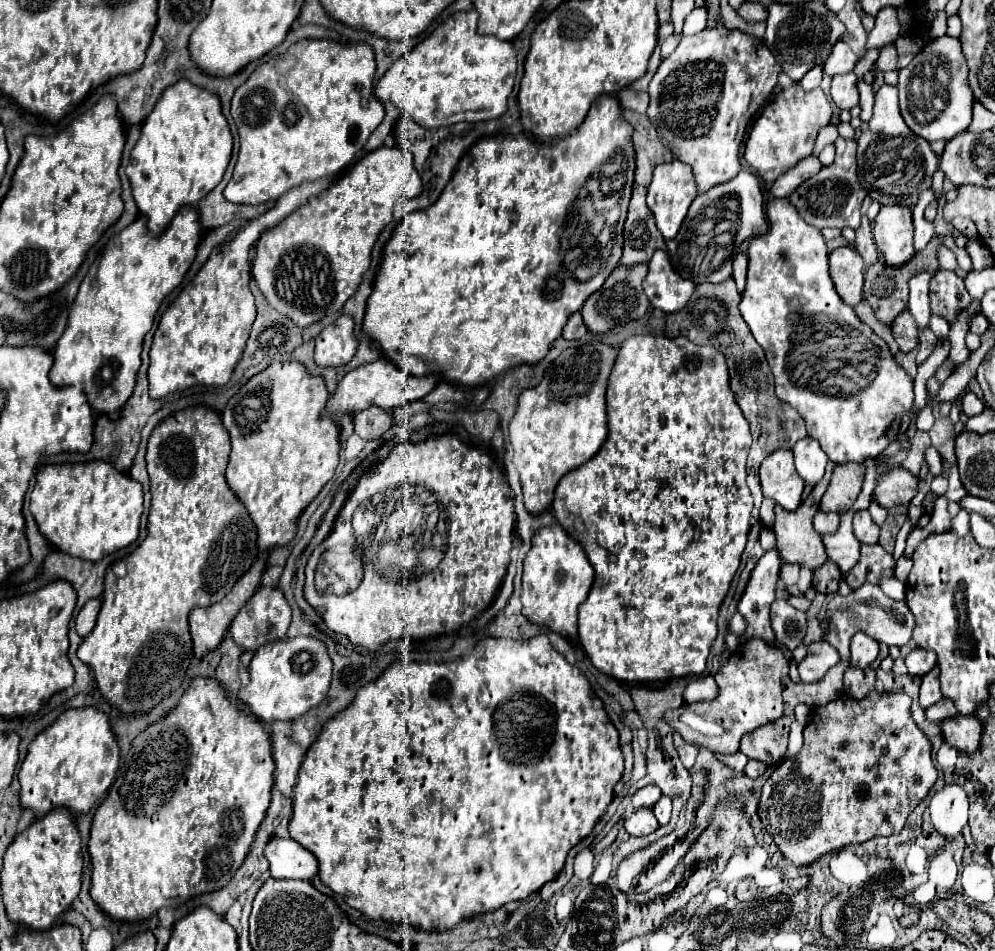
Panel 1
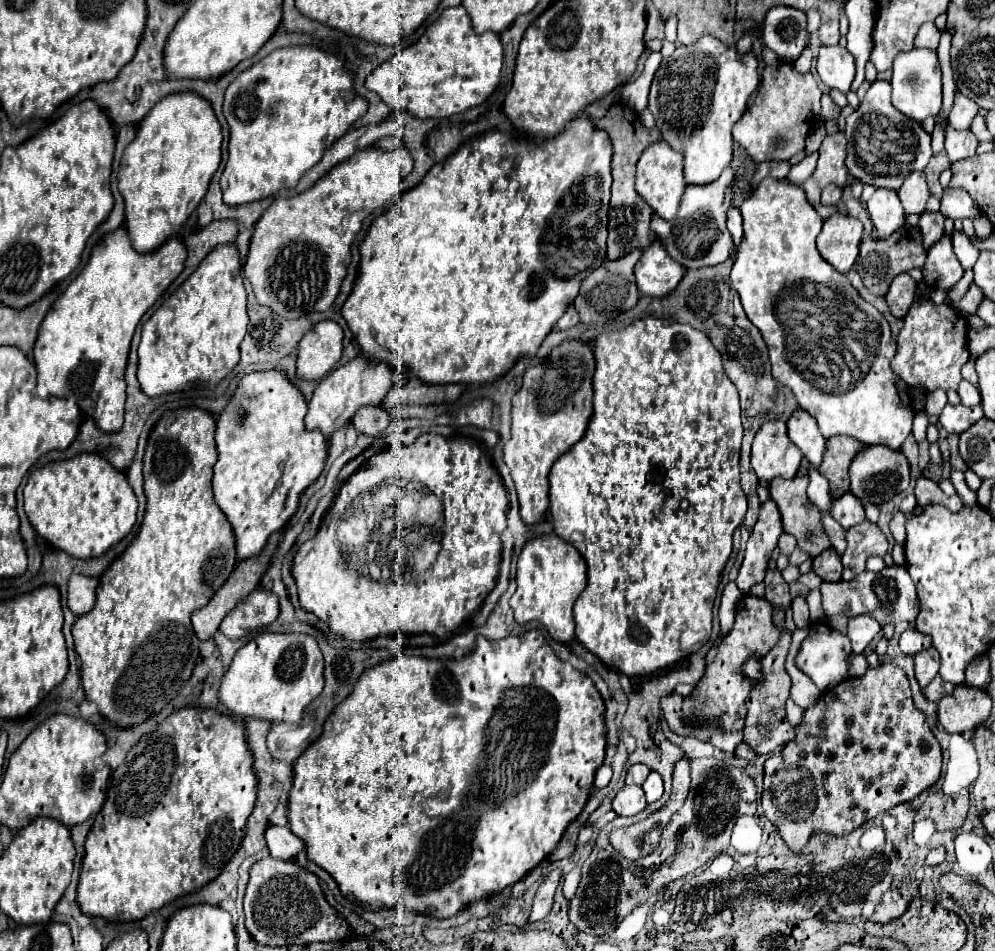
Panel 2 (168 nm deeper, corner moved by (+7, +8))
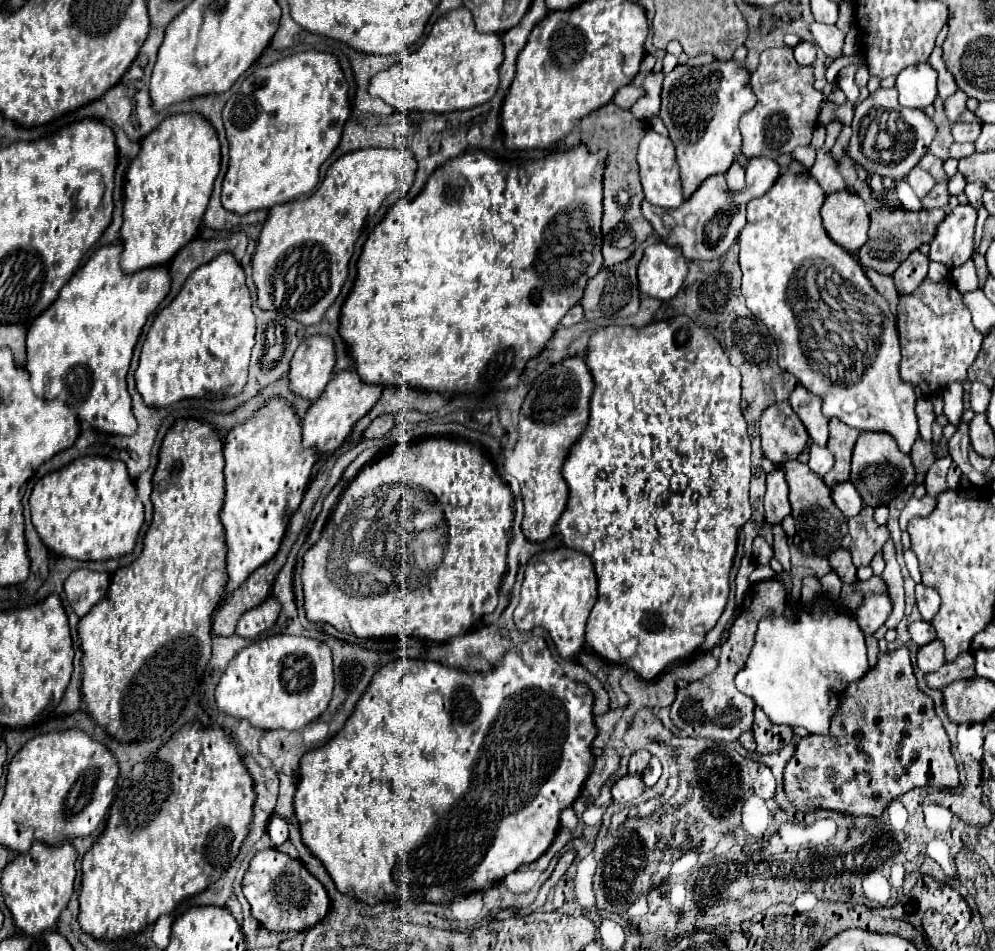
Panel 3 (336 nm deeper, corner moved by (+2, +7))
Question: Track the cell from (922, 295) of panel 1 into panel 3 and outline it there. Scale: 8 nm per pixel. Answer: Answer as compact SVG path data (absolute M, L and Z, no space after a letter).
M948 180L934 184L934 188L922 198L922 208L944 208L948 204Z

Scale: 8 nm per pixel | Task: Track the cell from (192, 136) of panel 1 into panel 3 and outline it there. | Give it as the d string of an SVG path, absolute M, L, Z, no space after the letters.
M176 114L164 120L160 128L150 132L140 142L140 154L130 162L124 182L124 224L120 228L122 242L122 260L120 266L124 272L138 272L144 268L168 266L176 252L188 244L200 228L202 216L206 212L214 178L220 170L220 142L214 128L196 114Z

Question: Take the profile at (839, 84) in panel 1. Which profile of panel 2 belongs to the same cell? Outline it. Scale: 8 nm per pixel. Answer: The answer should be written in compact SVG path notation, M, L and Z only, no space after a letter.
M839 45L821 47L817 57L817 73L829 89L839 89L843 95L847 95L855 79L853 55Z

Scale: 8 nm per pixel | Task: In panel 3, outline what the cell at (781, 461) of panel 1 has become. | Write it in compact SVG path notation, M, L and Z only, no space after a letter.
M776 402L762 412L760 438L764 456L774 464L798 458L808 442L808 432L788 402Z

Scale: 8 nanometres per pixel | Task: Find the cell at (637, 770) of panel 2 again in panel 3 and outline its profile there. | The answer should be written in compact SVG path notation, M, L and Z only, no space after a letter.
M636 750L632 756L630 756L630 762L628 762L628 772L630 774L642 774L644 768L648 766L652 754L648 750Z

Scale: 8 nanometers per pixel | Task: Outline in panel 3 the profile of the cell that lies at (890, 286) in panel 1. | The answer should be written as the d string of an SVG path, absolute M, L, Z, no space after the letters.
M874 174L870 178L870 188L874 192L874 198L878 204L874 204L870 218L870 232L868 232L868 240L866 244L858 250L858 260L864 268L874 268L878 272L886 272L886 274L894 274L894 270L900 266L900 262L904 262L912 250L920 248L924 242L932 240L932 232L936 232L936 226L942 220L942 210L906 210L902 204L892 208L886 202L886 194L888 190L882 184L882 178L878 174Z

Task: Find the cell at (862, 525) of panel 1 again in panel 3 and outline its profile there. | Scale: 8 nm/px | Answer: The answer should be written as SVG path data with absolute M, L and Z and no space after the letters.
M840 482L832 488L832 500L834 504L844 512L844 516L852 518L860 512L860 508L864 506L860 500L860 494L856 492L856 488L852 488L852 482Z

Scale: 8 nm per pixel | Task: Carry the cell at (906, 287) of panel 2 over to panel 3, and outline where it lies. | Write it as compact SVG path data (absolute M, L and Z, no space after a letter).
M914 250L904 264L898 266L898 270L894 272L894 280L896 280L896 288L898 292L914 292L920 284L920 280L926 278L928 274L928 256L922 254L920 250Z

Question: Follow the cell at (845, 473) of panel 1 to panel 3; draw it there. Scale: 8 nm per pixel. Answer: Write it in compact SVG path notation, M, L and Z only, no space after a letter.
M838 418L830 420L830 438L828 438L828 448L834 454L834 466L832 470L824 476L824 482L828 486L834 486L838 482L846 482L848 480L848 472L850 472L850 456L852 456L852 448L858 440L858 430L840 422Z

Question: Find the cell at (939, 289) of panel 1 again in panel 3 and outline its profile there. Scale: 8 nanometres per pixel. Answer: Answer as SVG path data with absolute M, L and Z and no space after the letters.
M960 202L952 208L938 224L930 242L930 260L946 264L950 270L970 260L974 250L976 218L978 212L970 202Z

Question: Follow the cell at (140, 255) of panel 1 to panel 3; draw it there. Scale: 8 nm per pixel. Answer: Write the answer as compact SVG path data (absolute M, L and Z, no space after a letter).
M110 244L96 250L60 290L58 300L28 326L24 368L30 376L30 384L36 396L62 398L76 410L78 418L88 422L96 432L130 436L136 432L136 418L132 414L130 394L126 390L126 372L142 326L170 290L170 276L166 266L124 274L120 268L120 254L122 244Z

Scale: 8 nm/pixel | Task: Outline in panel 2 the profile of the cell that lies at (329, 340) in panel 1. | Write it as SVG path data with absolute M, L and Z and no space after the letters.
M321 321L299 341L297 375L303 379L325 377L341 359L343 329L335 321Z

